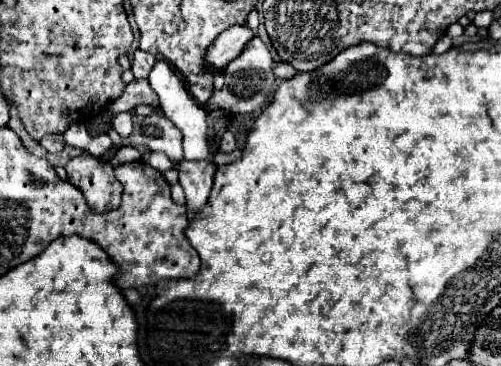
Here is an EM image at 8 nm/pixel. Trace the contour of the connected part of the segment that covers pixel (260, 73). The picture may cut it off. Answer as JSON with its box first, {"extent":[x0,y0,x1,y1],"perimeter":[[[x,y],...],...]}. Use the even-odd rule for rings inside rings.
{"extent":[203,38,275,114],"perimeter":[[[253,38],[249,40],[249,44],[245,44],[243,52],[227,66],[227,70],[223,72],[225,76],[225,86],[217,92],[213,92],[213,96],[209,98],[209,102],[203,106],[205,112],[211,110],[225,110],[231,114],[247,114],[253,112],[257,108],[261,108],[267,98],[271,96],[273,88],[275,88],[275,76],[273,76],[273,58],[269,48],[261,42],[261,38]]]}

